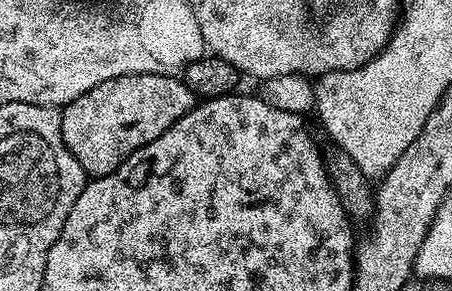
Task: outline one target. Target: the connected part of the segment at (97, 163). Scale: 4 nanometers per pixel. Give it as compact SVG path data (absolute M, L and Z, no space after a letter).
M138 72L121 78L109 78L101 82L101 86L85 90L85 94L73 98L73 102L65 105L60 118L61 134L70 154L81 164L88 177L108 176L120 168L138 148L144 148L149 142L161 138L161 134L165 134L165 130L176 124L196 103L196 96L183 85L178 75Z

